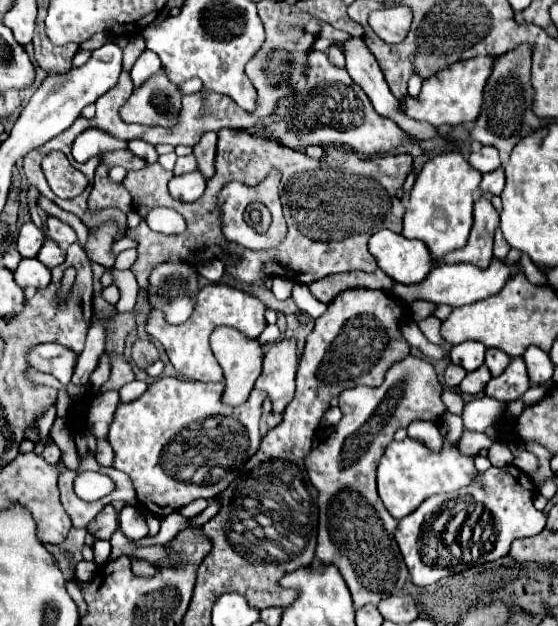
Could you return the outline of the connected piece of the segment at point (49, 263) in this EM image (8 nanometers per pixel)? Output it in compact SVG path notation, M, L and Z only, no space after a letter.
M46 239L46 243L42 245L42 249L40 249L40 253L38 253L38 259L46 265L46 267L56 267L56 265L62 265L64 263L64 259L66 259L66 253L62 251L62 247L56 243L56 241L52 241L52 239Z

